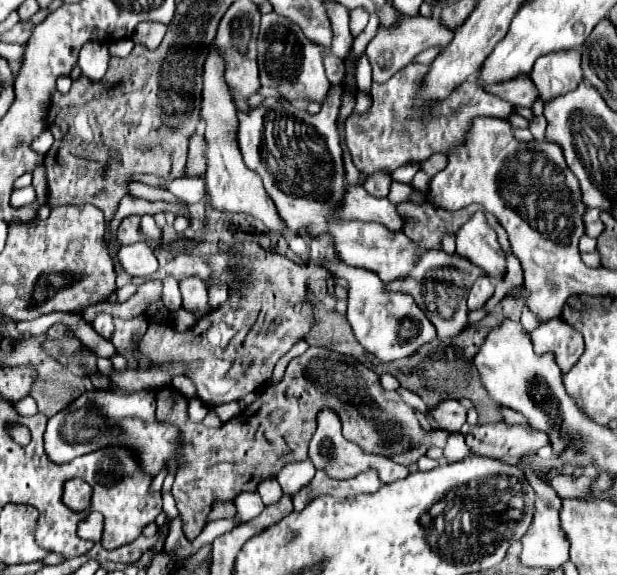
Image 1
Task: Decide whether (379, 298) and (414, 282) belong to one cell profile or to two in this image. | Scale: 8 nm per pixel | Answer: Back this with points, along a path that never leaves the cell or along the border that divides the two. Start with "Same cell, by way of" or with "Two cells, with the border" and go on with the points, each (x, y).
Two cells, with the border (386, 284), (385, 289), (388, 292), (401, 292), (413, 298), (419, 309), (426, 313), (427, 319), (430, 319), (431, 323), (435, 326), (438, 338)

